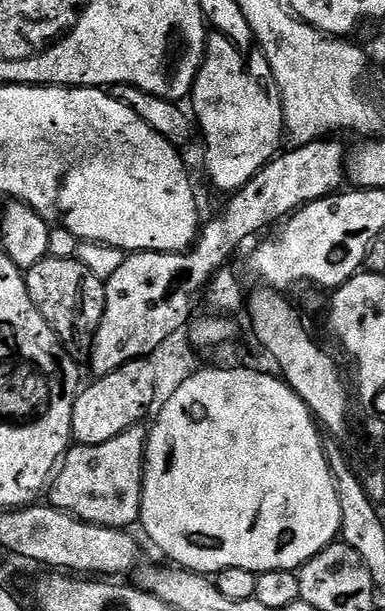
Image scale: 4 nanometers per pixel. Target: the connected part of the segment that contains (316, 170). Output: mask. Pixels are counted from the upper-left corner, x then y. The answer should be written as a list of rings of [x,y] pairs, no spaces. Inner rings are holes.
[[[334,140],[307,142],[304,146],[294,146],[290,148],[290,151],[287,149],[285,152],[279,153],[274,161],[267,164],[255,178],[248,180],[248,184],[244,184],[244,188],[233,191],[227,197],[230,199],[227,200],[226,207],[207,226],[205,223],[201,227],[200,233],[190,249],[181,252],[140,250],[127,253],[124,264],[120,264],[120,268],[116,268],[116,272],[112,272],[112,276],[105,279],[106,307],[104,316],[100,320],[100,328],[94,337],[94,348],[90,351],[88,359],[91,375],[111,374],[124,364],[148,359],[156,352],[156,348],[172,335],[172,332],[183,329],[191,321],[190,301],[201,290],[203,293],[209,287],[211,278],[229,263],[226,261],[241,248],[245,238],[260,233],[265,226],[285,219],[295,210],[301,210],[308,202],[315,202],[341,191],[343,189],[342,178],[344,182],[347,177],[346,159],[348,154],[345,149],[342,151],[340,143],[330,141]]]

